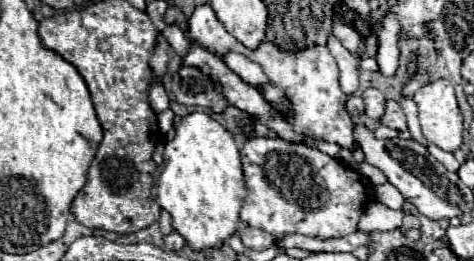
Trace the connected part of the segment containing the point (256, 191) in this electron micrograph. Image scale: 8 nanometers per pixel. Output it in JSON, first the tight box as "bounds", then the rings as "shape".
{"bounds":[240,137,370,241],"shape":[[[280,137],[248,139],[240,157],[248,187],[240,219],[246,225],[268,231],[276,241],[290,233],[334,239],[358,229],[358,219],[370,201],[370,185],[356,169],[346,169],[338,159],[314,147],[288,143]]]}

